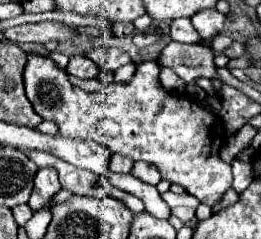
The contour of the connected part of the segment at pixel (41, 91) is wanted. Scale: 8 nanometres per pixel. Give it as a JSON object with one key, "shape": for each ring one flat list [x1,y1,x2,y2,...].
{"shape":[[28,55,24,69,26,97,34,111,58,125,58,135,68,139,92,139,132,161,152,163,162,179,182,185,200,203,214,207,232,187,232,169,220,157,226,131,216,113,188,95,168,93,158,81,158,63,140,63,128,83,112,81,98,93,70,85,66,73,50,59]]}

